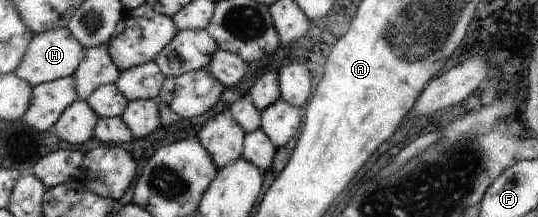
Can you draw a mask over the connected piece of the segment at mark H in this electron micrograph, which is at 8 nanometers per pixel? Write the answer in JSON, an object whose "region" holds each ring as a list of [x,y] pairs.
{"region":[[[69,27],[38,34],[29,48],[23,64],[17,69],[16,73],[32,83],[34,87],[56,81],[61,77],[74,77],[84,61],[86,51],[86,48],[79,42],[79,39]]]}

